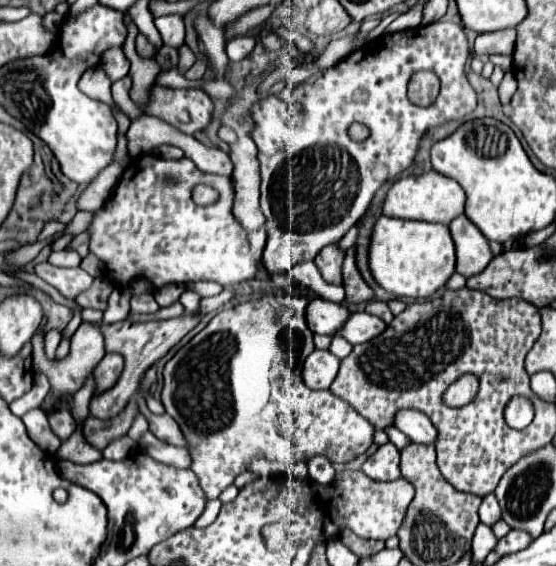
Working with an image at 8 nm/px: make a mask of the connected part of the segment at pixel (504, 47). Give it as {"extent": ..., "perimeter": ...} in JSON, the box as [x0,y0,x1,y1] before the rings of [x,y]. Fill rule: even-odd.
{"extent":[474,29,516,55],"perimeter":[[[504,29],[504,31],[496,31],[496,33],[482,33],[474,41],[474,51],[476,53],[512,55],[514,41],[516,41],[514,29]]]}

